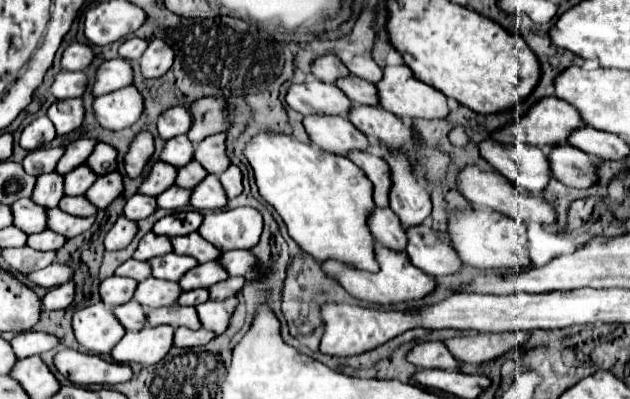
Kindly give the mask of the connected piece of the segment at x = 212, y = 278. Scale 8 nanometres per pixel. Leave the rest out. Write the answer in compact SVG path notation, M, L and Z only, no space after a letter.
M215 261L215 263L197 265L195 269L191 269L189 273L185 273L185 277L179 281L179 285L181 285L183 291L191 291L191 289L197 289L197 287L211 287L217 281L225 281L227 277L229 275L225 273L223 265L219 265Z

